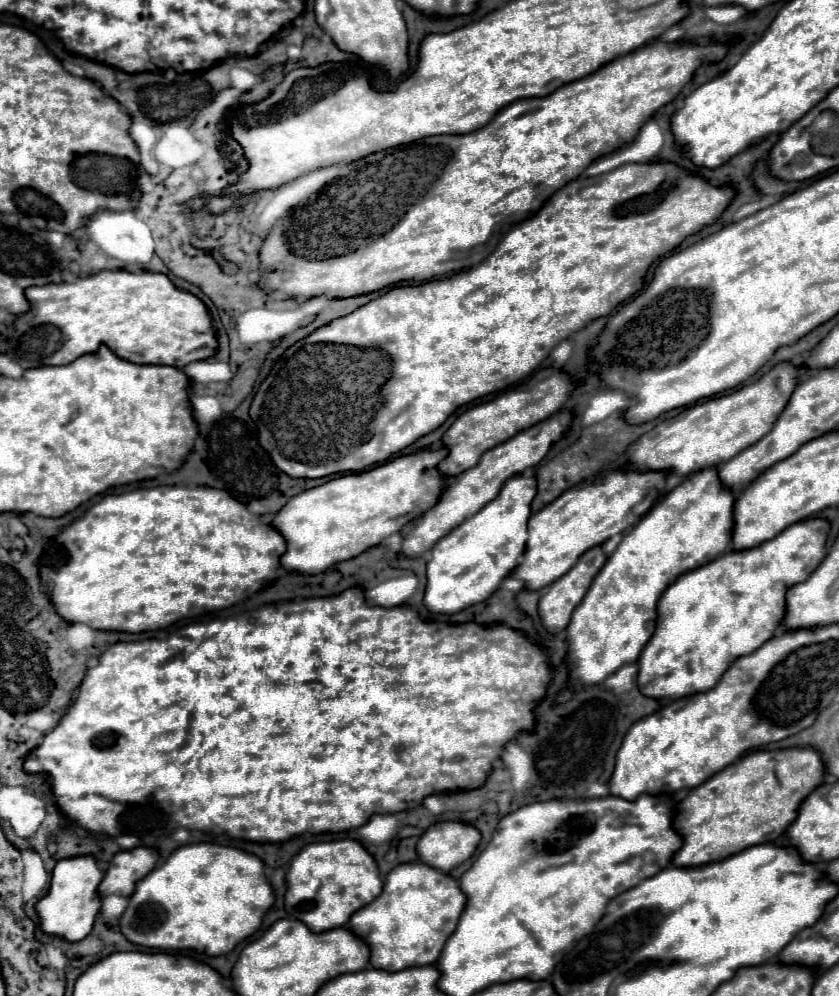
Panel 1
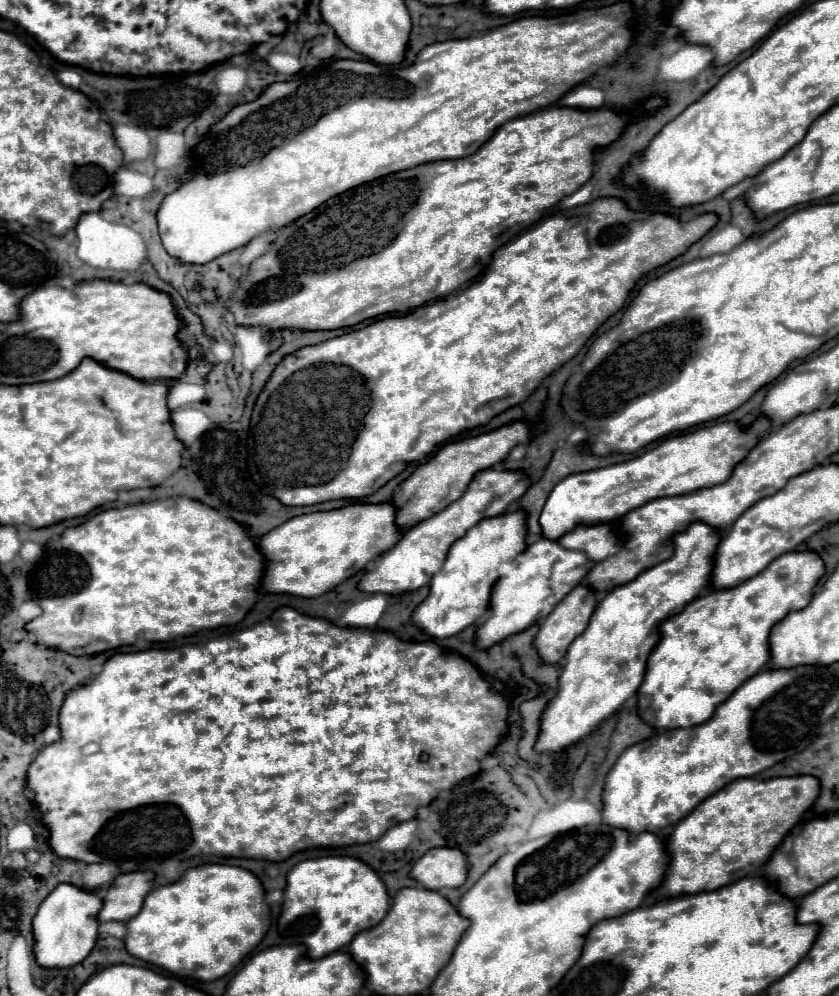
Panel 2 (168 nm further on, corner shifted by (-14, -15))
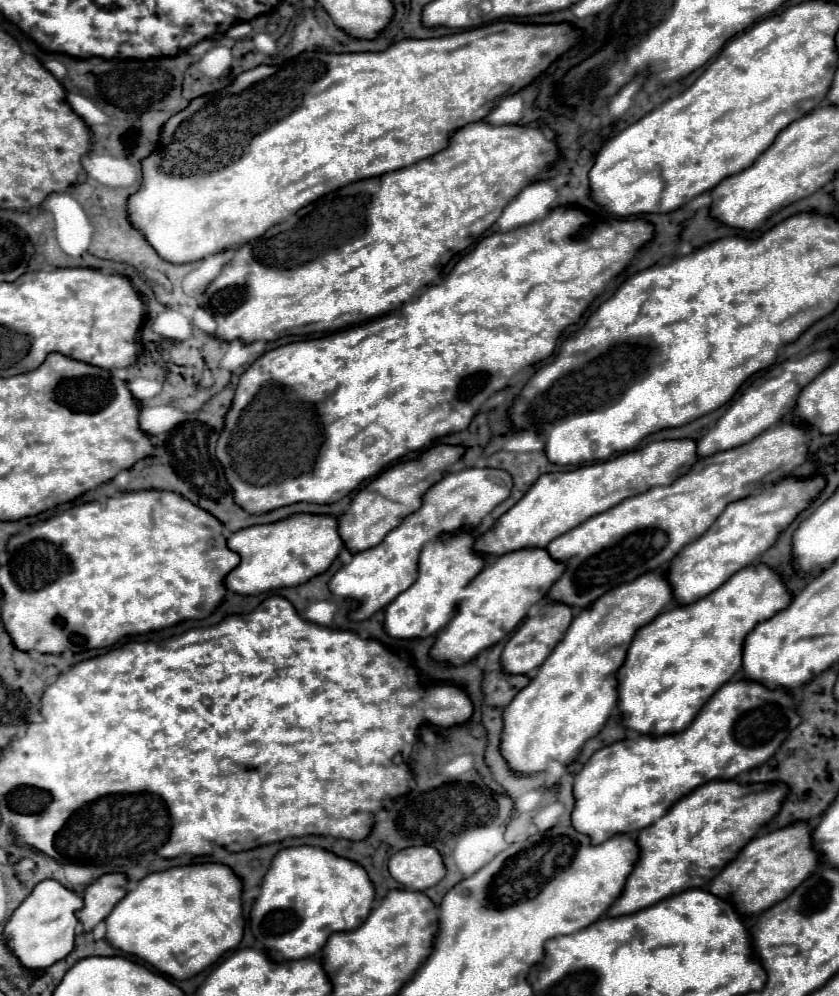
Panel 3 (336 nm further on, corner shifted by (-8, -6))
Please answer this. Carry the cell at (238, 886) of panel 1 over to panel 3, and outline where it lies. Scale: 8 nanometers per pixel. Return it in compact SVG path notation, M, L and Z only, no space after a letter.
M197 864L197 866L175 866L163 872L151 872L139 880L137 888L111 910L105 918L107 934L105 940L125 952L133 954L151 964L159 974L173 980L191 978L205 968L213 966L225 952L235 950L243 938L243 916L241 916L241 880L229 866L223 864Z

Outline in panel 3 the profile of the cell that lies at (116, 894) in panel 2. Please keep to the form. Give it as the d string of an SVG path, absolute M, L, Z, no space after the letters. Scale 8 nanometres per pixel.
M105 874L89 884L83 892L83 910L75 912L85 932L105 920L105 914L127 894L127 878L123 874Z

